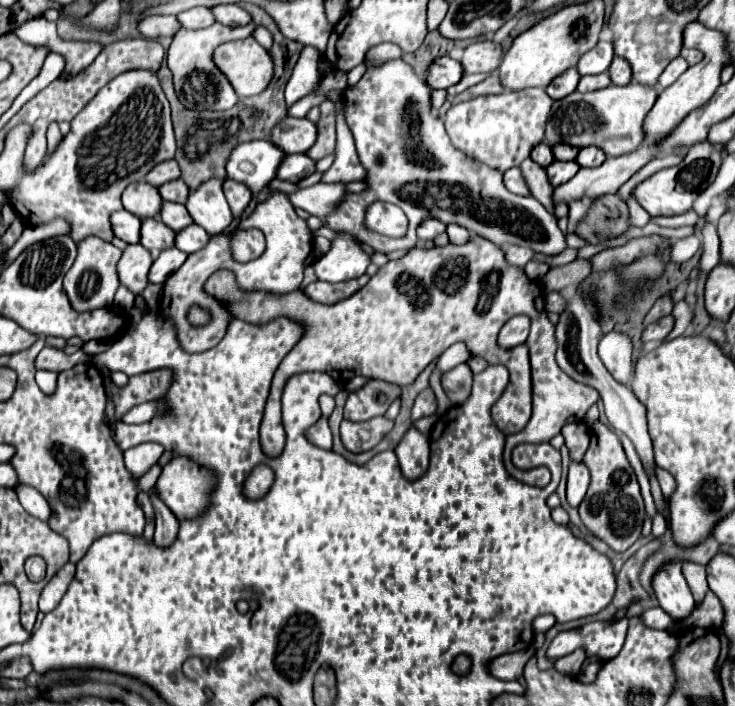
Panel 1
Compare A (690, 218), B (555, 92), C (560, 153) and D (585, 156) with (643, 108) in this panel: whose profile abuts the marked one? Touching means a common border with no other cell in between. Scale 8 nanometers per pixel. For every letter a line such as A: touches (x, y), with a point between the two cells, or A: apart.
A: apart
B: touches (566, 95)
C: touches (566, 143)
D: touches (595, 147)

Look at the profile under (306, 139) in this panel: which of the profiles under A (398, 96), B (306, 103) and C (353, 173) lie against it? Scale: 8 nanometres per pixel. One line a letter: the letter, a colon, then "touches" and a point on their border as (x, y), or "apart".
A: apart
B: touches (295, 116)
C: apart

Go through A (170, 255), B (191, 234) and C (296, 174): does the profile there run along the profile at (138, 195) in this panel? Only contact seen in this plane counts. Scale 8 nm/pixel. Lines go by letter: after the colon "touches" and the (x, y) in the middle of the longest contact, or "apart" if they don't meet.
A: apart
B: apart
C: apart

